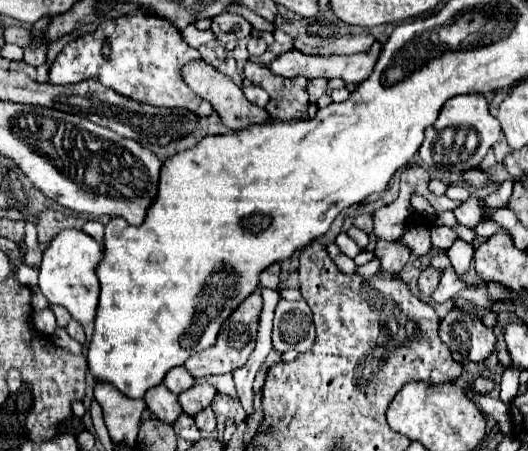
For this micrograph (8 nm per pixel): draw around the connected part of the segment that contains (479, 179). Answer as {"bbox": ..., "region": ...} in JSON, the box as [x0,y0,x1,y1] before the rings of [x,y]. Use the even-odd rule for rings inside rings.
{"bbox":[461,168,487,188],"region":[[[471,168],[471,170],[467,170],[467,172],[461,172],[461,176],[463,176],[463,180],[465,180],[469,186],[473,186],[473,188],[487,184],[487,174],[481,172],[479,168]]]}

